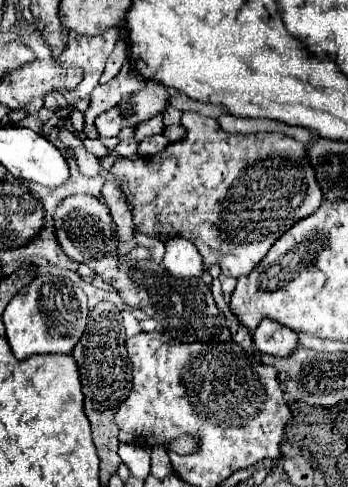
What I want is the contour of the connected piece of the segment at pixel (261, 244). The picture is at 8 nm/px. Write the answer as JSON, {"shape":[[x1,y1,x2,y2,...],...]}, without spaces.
{"shape":[[183,113,181,117,181,125,187,129,187,137,177,141,177,143,169,143,161,153,153,155,153,157,141,157,141,159,121,159,113,165,111,175,115,175,117,179,127,179,129,181,129,191,133,195,133,201,129,203,131,211,133,211,133,221,141,227,143,233,147,235,163,235,163,239,167,241,167,237,187,237,191,239,199,253,203,255,203,259,207,261,207,265,221,265,221,273,227,277,241,277,247,275,255,269,257,263,263,261,263,257,267,255,267,251,271,249,271,245,287,231,291,229,299,219,305,219,307,215,315,213,323,201,323,193,319,189,319,183,315,181,315,171,311,169,311,165,307,165,307,145,295,141,293,137,285,135,285,133,257,133,257,135,233,135,221,129,217,119,211,117,203,117,199,113]]}

